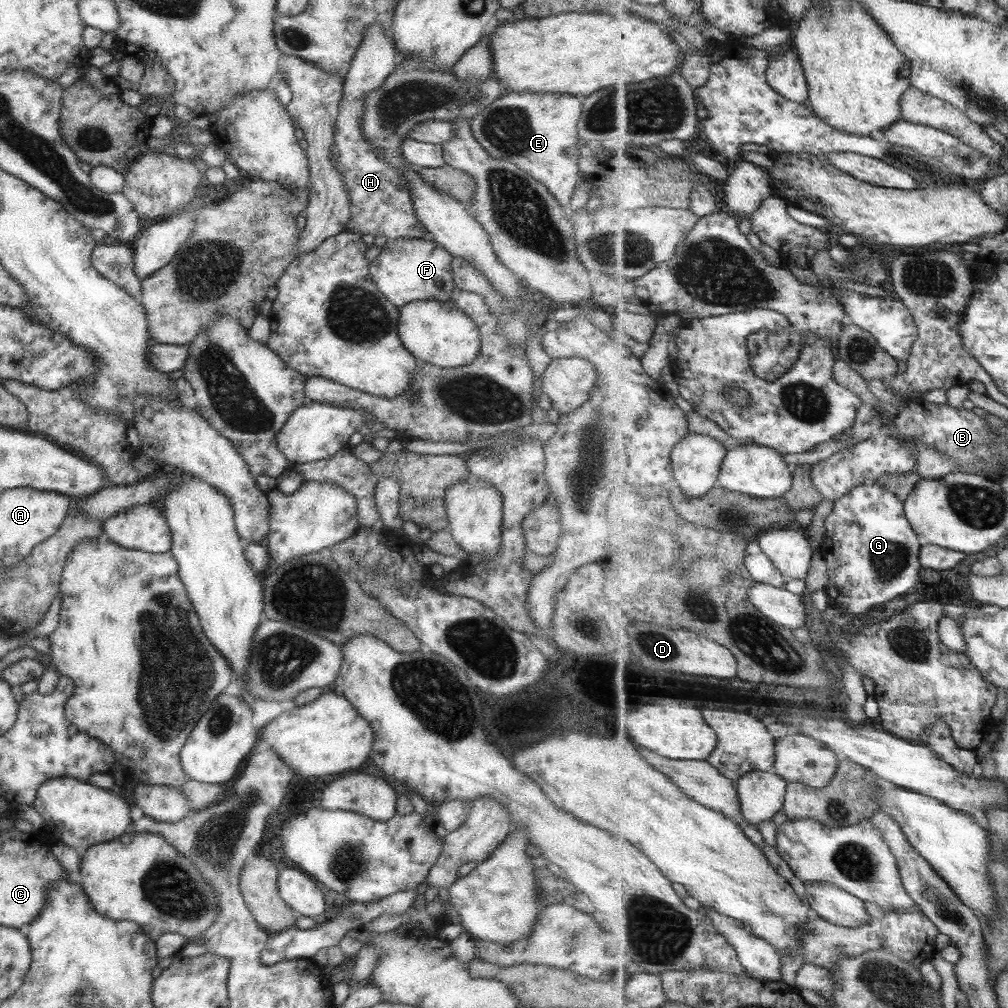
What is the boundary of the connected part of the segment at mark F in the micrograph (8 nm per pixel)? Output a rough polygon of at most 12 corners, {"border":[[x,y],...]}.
{"border":[[429,238],[386,242],[368,275],[393,306],[448,301],[452,256]]}

